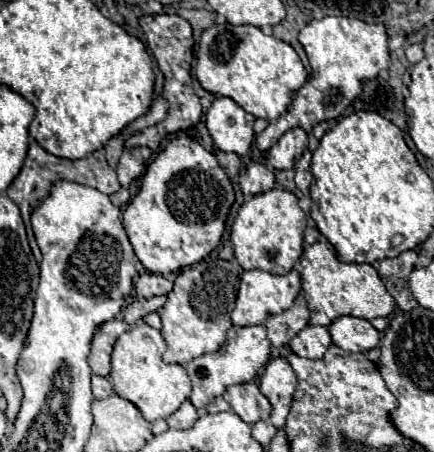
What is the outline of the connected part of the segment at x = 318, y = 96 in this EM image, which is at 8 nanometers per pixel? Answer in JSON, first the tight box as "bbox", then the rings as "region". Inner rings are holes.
{"bbox":[255,16,389,152],"region":[[[327,16],[321,20],[311,20],[301,32],[299,42],[303,44],[309,64],[311,76],[307,84],[295,92],[291,110],[277,118],[277,122],[269,122],[269,126],[257,134],[255,144],[261,152],[267,152],[287,130],[295,126],[303,126],[303,130],[311,132],[317,122],[335,122],[343,110],[359,96],[363,84],[373,80],[381,70],[389,68],[389,36],[383,24],[369,24],[359,18],[347,16]]]}

